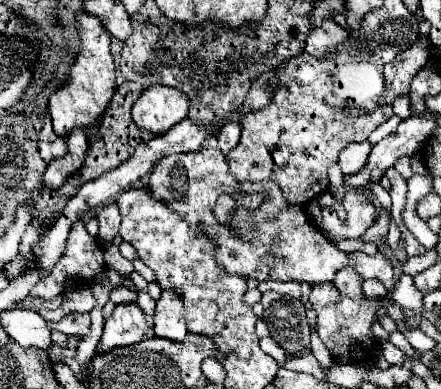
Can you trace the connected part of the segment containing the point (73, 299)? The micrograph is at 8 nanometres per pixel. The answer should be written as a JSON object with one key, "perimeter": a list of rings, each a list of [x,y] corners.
{"perimeter":[[[81,288],[81,290],[71,290],[71,292],[65,292],[63,294],[63,304],[49,312],[45,308],[38,310],[37,312],[45,318],[45,320],[61,320],[63,316],[71,314],[71,312],[77,312],[77,310],[91,310],[95,306],[95,296],[91,292],[91,288]]]}

